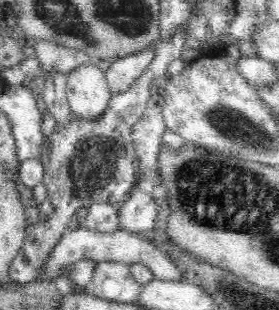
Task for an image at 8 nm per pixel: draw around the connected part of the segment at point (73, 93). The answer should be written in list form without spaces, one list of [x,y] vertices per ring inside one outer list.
[[[92,63],[67,73],[66,94],[74,116],[88,121],[98,120],[113,96],[105,72]]]

